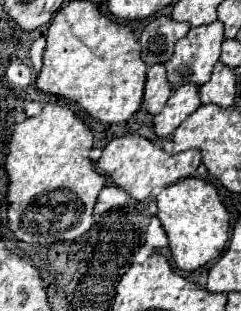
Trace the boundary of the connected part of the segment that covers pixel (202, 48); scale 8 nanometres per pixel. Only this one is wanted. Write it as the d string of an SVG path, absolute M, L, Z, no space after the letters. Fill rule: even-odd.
M215 20L207 26L191 28L185 38L175 44L175 52L167 62L167 76L173 88L185 82L205 84L211 78L211 70L219 60L223 44L223 22Z

